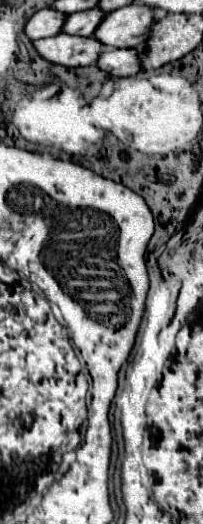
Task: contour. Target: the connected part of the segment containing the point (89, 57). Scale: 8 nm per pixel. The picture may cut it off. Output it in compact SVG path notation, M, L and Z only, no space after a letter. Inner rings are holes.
M63 32L53 38L35 40L33 44L45 60L49 60L53 64L69 66L69 68L97 64L99 56L103 52L103 44L99 40L93 40L93 36L79 38L79 36L67 36Z

